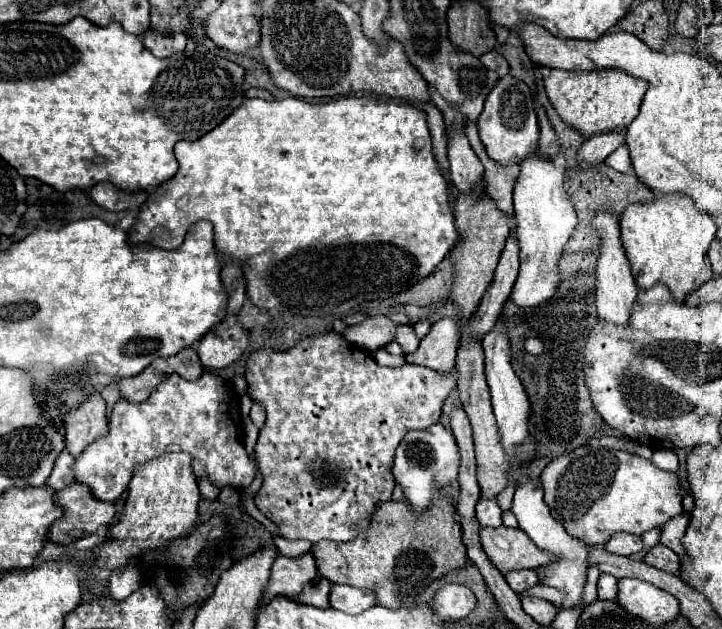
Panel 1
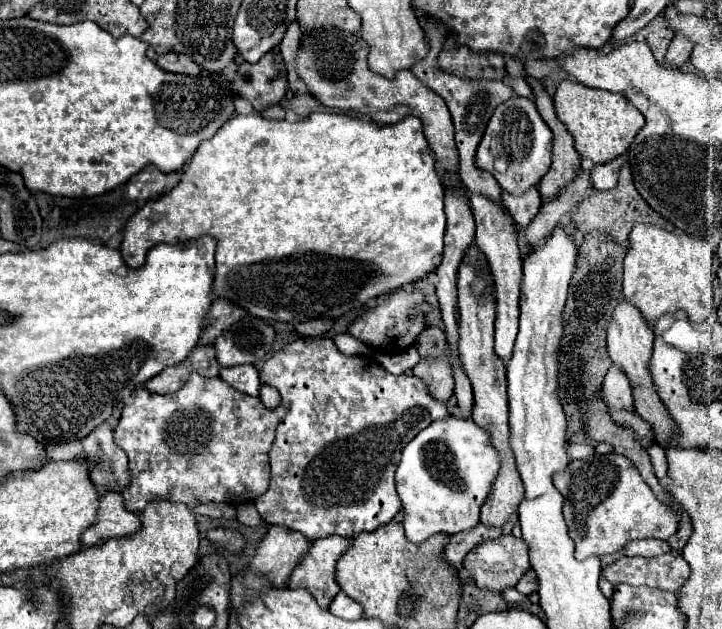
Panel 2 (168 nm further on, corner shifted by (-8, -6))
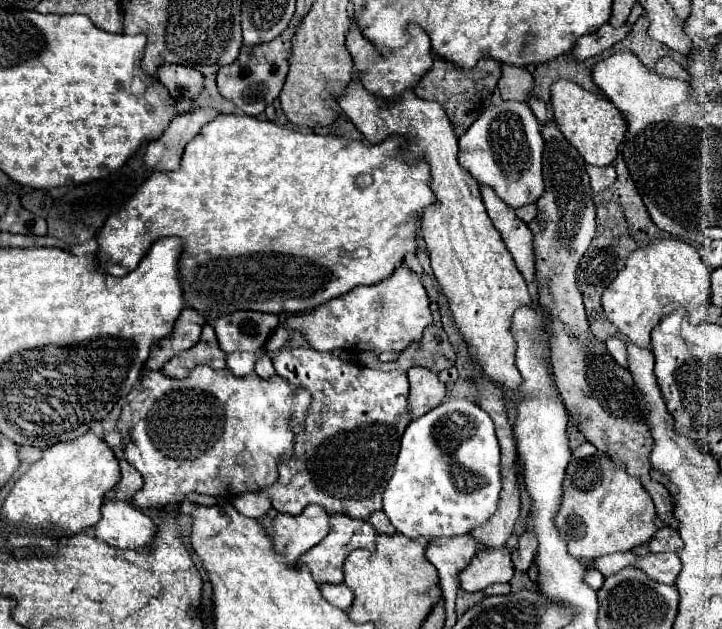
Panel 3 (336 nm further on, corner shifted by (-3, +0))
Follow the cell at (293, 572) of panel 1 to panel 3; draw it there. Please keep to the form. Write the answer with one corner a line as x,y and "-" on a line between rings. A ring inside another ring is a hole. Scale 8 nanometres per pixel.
332,517
330,519
330,533
316,547
312,547
310,551
306,551
298,559
296,565
308,567
310,573
312,573
312,577
314,577
314,581
318,585
322,585
322,583
338,585
344,579
344,575
342,575
342,563
348,557
348,553
354,551
354,549
370,549
370,551
374,551
374,537
376,537
376,531
366,521
350,521
348,517

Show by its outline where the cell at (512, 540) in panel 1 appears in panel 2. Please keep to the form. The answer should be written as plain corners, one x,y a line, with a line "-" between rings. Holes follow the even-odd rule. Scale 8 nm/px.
503,535
493,541
485,541
477,545
463,561
463,567
471,573
471,579
477,587
489,589
489,591
503,591
507,587
515,587
521,579
523,571
527,571
529,565
529,547
523,543
523,539
515,539
513,535

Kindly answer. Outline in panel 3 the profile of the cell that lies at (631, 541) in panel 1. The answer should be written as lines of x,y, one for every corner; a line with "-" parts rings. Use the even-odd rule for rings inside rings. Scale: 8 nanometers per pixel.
664,525
664,527
660,529
660,535
654,535
654,537
648,541
648,551
650,551
650,553
676,551
676,549
680,549
680,547
682,547
680,535
678,535
672,527
668,527
668,525

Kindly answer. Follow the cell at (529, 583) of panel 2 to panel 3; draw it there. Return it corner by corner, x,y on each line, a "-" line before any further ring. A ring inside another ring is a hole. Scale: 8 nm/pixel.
524,533
512,551
512,563
514,563
516,571
526,573
530,569
532,561
534,561
534,537
530,537
530,533

